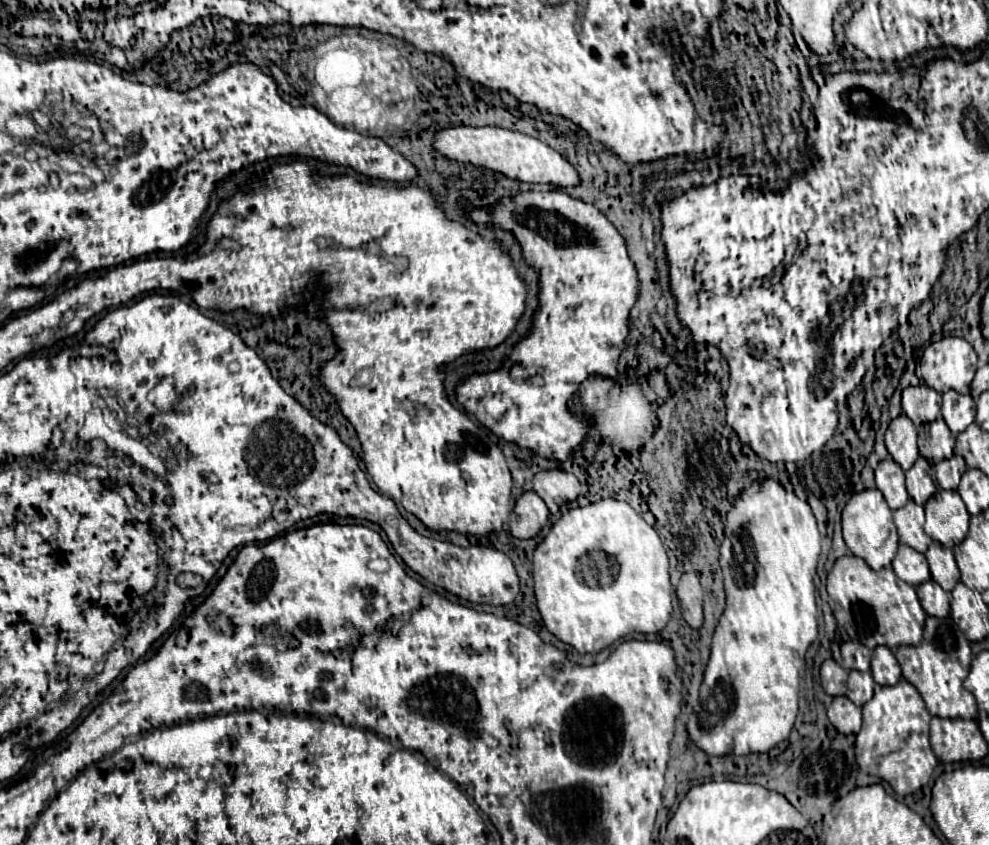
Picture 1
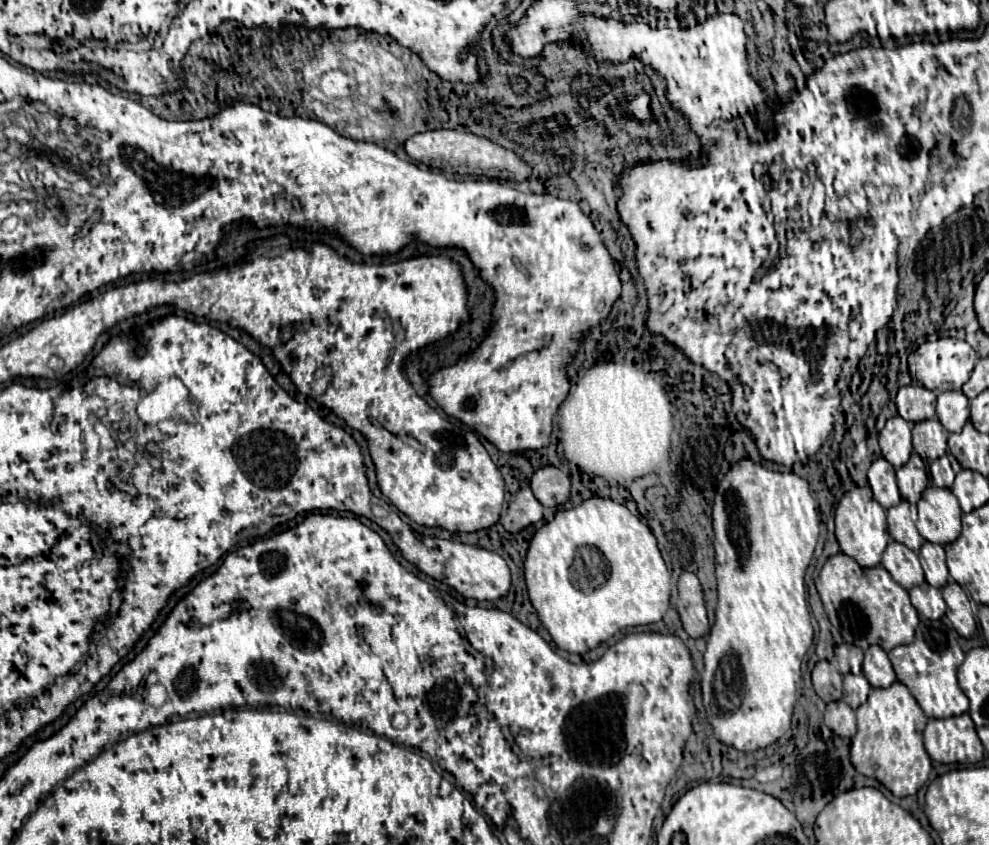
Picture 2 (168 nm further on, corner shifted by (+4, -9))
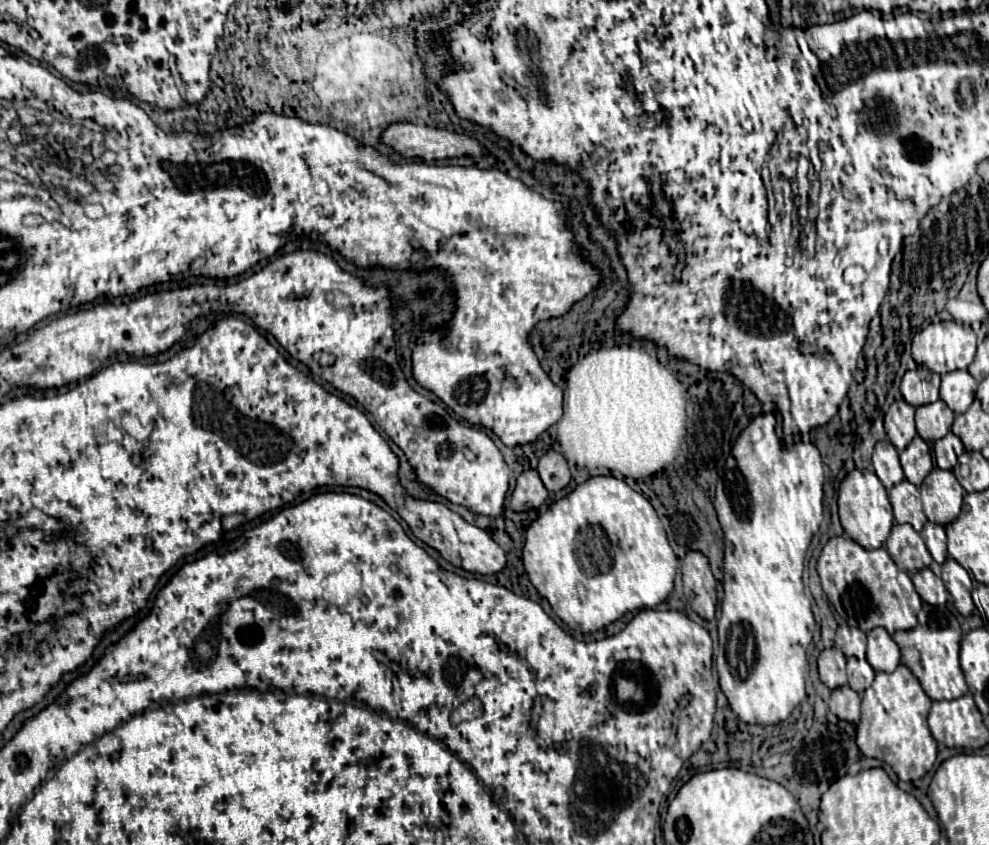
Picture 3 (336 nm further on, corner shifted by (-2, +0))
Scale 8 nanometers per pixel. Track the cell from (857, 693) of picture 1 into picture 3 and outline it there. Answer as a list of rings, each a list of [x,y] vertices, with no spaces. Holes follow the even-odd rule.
[[[848,658],[848,686],[852,690],[856,690],[858,694],[864,694],[866,688],[870,688],[872,680],[874,680],[874,670],[866,660],[858,660],[858,658]]]

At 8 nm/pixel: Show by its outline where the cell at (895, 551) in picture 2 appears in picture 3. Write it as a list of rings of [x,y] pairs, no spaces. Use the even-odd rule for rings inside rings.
[[[894,524],[886,540],[886,550],[894,558],[900,570],[916,574],[932,564],[932,556],[924,546],[924,540],[910,524]]]

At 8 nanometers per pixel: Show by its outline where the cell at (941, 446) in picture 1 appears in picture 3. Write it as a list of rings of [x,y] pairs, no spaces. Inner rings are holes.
[[[932,402],[916,408],[916,430],[926,442],[936,442],[944,438],[954,422],[954,412],[942,402]]]

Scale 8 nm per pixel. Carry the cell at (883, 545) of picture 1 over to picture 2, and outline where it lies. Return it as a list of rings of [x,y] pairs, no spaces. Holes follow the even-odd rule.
[[[854,487],[848,491],[836,507],[836,539],[840,543],[840,551],[852,557],[860,567],[876,567],[880,565],[882,553],[890,541],[890,533],[886,527],[886,511],[872,497],[870,487]]]

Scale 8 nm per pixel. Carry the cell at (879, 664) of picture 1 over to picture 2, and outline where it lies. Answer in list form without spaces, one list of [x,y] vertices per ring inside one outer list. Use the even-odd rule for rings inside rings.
[[[868,647],[864,653],[862,671],[872,687],[890,687],[896,681],[892,663],[882,647]]]

